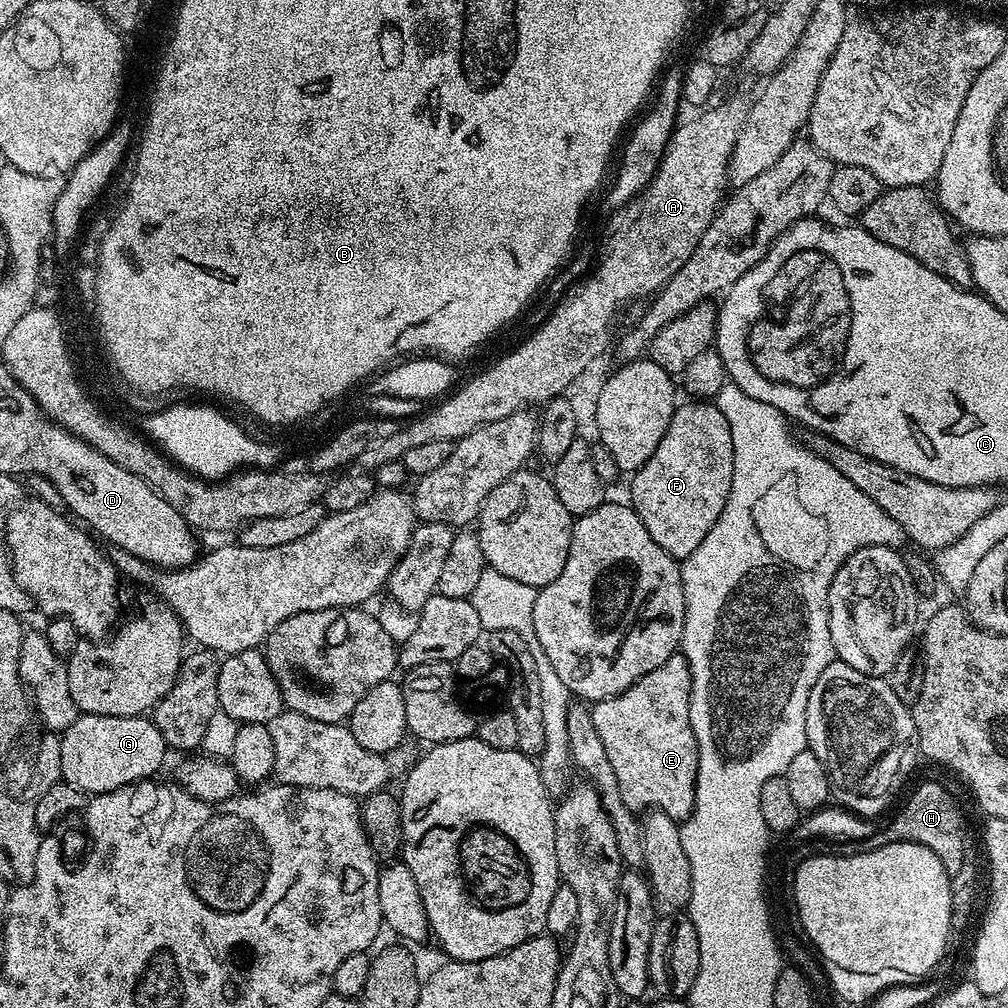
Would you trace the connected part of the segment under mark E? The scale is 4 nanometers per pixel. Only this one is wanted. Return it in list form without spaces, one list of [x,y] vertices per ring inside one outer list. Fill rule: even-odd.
[[[677,654],[666,658],[658,670],[650,670],[634,686],[630,686],[622,694],[611,696],[605,700],[595,701],[591,705],[590,711],[594,718],[594,730],[598,730],[598,738],[602,738],[602,747],[606,749],[606,758],[610,758],[610,766],[614,769],[614,775],[618,778],[618,790],[622,790],[622,802],[631,812],[637,814],[647,813],[649,810],[665,812],[671,820],[683,822],[694,810],[694,794],[696,793],[696,775],[698,774],[698,742],[694,738],[694,730],[690,726],[690,694],[692,693],[692,679],[690,678],[690,666],[683,654]]]

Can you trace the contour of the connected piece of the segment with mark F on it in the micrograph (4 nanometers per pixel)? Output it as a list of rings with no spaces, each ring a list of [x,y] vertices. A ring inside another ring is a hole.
[[[716,402],[692,403],[696,404],[681,403],[677,407],[670,418],[670,426],[666,426],[666,434],[662,434],[662,442],[658,442],[658,450],[654,450],[648,461],[630,476],[633,490],[631,508],[638,518],[642,518],[642,526],[650,530],[650,538],[654,538],[654,542],[658,542],[658,546],[662,546],[662,550],[666,550],[666,554],[673,556],[677,562],[694,554],[702,538],[710,534],[710,526],[718,522],[726,506],[734,474],[733,421],[728,421],[727,414],[714,404]]]

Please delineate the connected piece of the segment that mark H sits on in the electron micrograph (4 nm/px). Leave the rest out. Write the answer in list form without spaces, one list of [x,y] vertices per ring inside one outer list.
[[[920,784],[912,792],[912,797],[904,804],[904,809],[885,826],[876,830],[872,836],[862,838],[850,838],[849,840],[837,839],[812,839],[802,844],[805,853],[813,856],[853,856],[854,854],[870,854],[870,850],[878,850],[882,846],[886,846],[890,842],[914,842],[926,846],[930,850],[934,850],[934,854],[938,854],[938,858],[942,862],[942,866],[949,874],[953,874],[961,869],[962,862],[969,855],[968,840],[964,837],[964,816],[960,813],[960,804],[943,788],[940,784]]]

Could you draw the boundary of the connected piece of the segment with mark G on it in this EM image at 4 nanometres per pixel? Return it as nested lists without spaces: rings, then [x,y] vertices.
[[[81,714],[74,726],[60,736],[60,774],[65,784],[72,784],[86,794],[113,792],[127,784],[155,777],[164,764],[166,745],[158,726],[144,716],[90,716]]]

